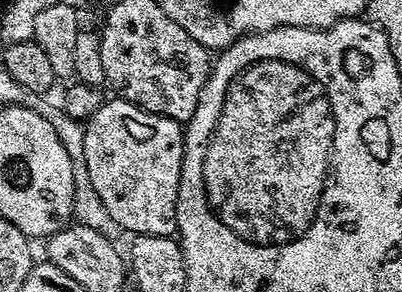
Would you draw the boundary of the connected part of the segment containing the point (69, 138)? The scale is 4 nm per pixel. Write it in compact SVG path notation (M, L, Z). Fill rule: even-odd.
M35 96L30 99L29 105L32 110L36 110L45 120L49 120L49 124L57 132L65 152L69 152L69 160L73 164L72 219L78 225L85 228L93 228L93 232L101 232L101 236L105 236L105 240L109 240L109 244L113 244L113 248L117 248L120 256L125 260L130 259L133 252L133 240L137 235L125 228L121 228L121 224L117 224L117 220L113 220L113 216L109 216L109 208L105 208L105 203L101 201L101 196L97 196L97 188L93 188L93 180L89 180L89 168L85 164L84 123L80 119L69 116L69 112L65 112L58 101L50 102L49 99L50 97L47 96Z

